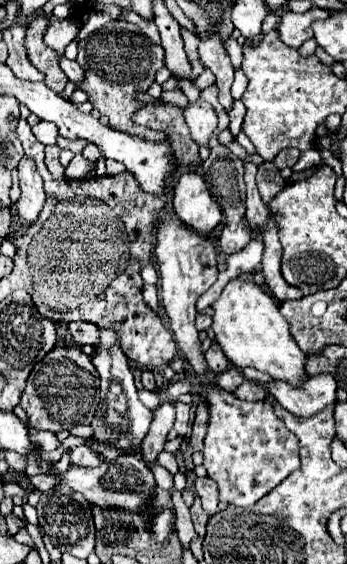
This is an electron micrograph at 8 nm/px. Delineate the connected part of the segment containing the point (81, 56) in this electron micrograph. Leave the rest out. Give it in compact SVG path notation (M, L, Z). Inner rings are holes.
M110 22L78 44L76 62L86 70L86 78L80 88L88 94L90 104L98 108L102 116L108 116L108 122L114 130L142 136L146 140L164 138L164 132L142 128L132 122L132 114L140 108L140 104L134 100L138 86L150 86L154 82L156 70L164 66L164 50L146 34L142 34L138 26L128 22Z

